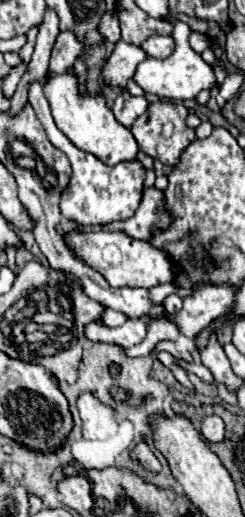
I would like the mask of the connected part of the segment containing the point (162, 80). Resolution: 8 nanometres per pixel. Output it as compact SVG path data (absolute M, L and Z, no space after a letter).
M169 18L169 22L173 24L173 38L175 38L175 52L165 58L165 60L145 60L139 64L133 80L151 94L157 94L161 98L173 98L173 100L193 100L201 90L211 90L215 86L215 74L213 68L201 58L201 54L197 54L188 42L188 33L178 31L191 31L189 26L177 20L177 18Z

